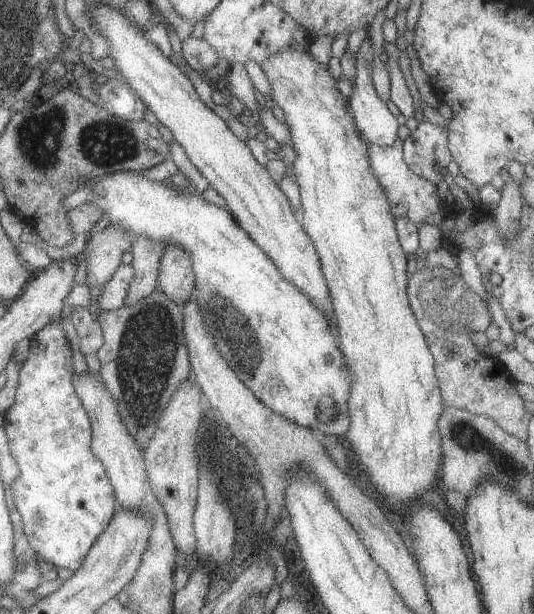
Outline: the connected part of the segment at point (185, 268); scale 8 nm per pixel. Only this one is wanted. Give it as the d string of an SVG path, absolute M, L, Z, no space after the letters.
M167 245L159 259L157 289L179 306L193 297L196 288L191 263L188 252L179 245Z

